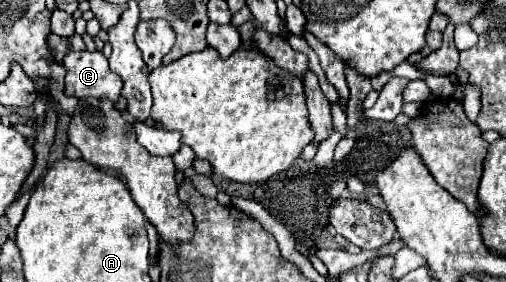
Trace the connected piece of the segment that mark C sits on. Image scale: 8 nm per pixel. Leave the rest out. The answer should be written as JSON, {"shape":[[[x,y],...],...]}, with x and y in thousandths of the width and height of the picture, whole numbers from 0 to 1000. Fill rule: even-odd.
{"shape":[[[138,184],[123,213],[130,241],[126,333],[150,348],[209,348],[229,362],[241,284],[229,270],[202,184]]]}

